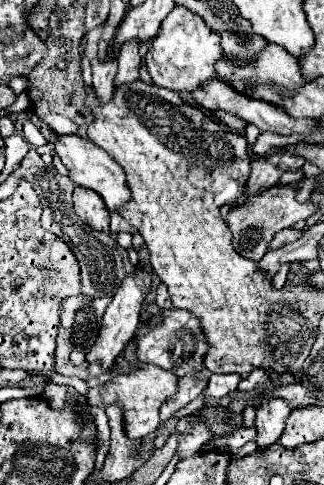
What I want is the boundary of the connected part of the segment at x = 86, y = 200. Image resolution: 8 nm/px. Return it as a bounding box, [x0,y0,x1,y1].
[74,186,110,234]

